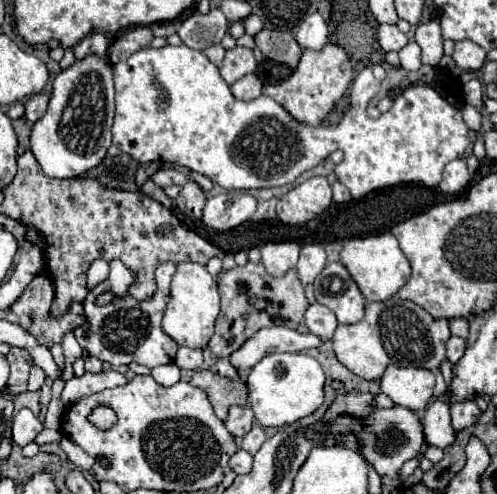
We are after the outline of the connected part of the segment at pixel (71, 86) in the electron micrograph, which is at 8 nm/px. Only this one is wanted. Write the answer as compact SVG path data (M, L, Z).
M87 54L57 74L47 112L31 130L31 152L43 174L49 178L77 178L101 164L111 146L113 116L113 68L107 58Z

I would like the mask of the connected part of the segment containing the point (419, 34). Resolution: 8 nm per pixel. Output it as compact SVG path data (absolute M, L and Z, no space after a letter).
M435 20L419 24L415 30L415 42L421 46L421 62L429 66L437 66L443 56L443 40L441 28Z

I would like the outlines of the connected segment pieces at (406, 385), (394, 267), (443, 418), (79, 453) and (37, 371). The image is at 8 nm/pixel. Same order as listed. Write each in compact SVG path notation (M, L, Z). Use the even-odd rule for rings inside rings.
M387 366L381 378L381 392L409 410L423 410L433 396L433 388L435 376L425 368Z
M389 232L367 236L367 238L345 240L343 248L341 248L341 264L345 264L345 268L349 270L349 274L355 280L355 284L359 286L361 294L369 302L379 302L379 300L391 298L411 276L409 262L405 258L405 254L401 252L397 238Z
M433 400L423 418L423 428L425 428L425 440L429 446L437 448L447 448L449 444L455 442L455 430L451 426L451 414L449 414L449 402L443 400Z
M63 436L63 440L61 440L61 448L63 448L63 452L67 454L67 458L69 458L75 466L79 466L79 468L91 472L95 460L93 460L93 458L91 458L83 448L79 448L77 444L73 444L67 436Z
M31 368L31 374L29 374L29 386L27 386L27 390L39 390L41 386L43 386L43 382L45 382L45 372L41 372L41 368Z

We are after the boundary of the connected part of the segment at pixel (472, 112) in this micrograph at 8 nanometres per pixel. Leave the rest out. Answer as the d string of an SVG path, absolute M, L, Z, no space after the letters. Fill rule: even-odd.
M463 104L463 108L461 108L461 112L463 112L463 120L465 120L465 124L471 128L471 130L481 130L481 112L475 108L475 106L471 106L471 104Z

